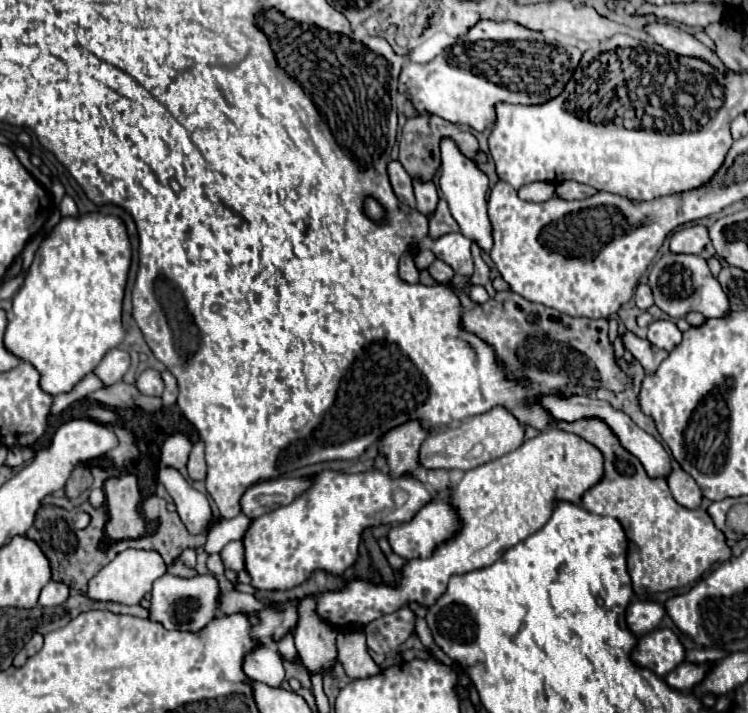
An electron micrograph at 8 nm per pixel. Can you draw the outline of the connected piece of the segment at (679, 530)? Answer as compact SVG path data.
M582 419L576 423L558 423L560 429L572 431L598 447L604 455L604 479L584 493L584 509L596 515L618 519L630 541L628 573L636 595L660 593L684 587L706 573L714 563L732 559L726 537L712 523L704 509L686 509L674 501L666 479L650 479L642 463L620 447L616 435L600 419Z

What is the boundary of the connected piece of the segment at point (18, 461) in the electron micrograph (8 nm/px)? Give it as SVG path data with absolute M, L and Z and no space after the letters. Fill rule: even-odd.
M12 447L8 451L6 465L12 465L12 467L24 465L28 459L32 459L32 455L34 455L34 449L30 449L30 447Z

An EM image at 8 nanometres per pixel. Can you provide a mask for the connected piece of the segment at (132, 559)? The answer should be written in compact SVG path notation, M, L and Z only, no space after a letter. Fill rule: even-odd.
M126 549L116 555L100 573L88 583L88 597L94 601L114 601L122 605L138 605L146 593L150 593L154 579L166 573L166 565L156 551Z

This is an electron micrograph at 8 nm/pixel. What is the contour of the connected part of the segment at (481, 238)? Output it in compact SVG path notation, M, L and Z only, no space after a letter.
M442 137L440 139L440 189L450 205L450 213L452 217L458 221L460 225L460 233L466 235L468 239L478 241L478 245L484 251L492 249L492 227L486 215L486 193L488 193L488 177L486 173L482 173L478 169L478 165L468 159L466 155L462 155L458 143L454 143L454 139L450 137Z

